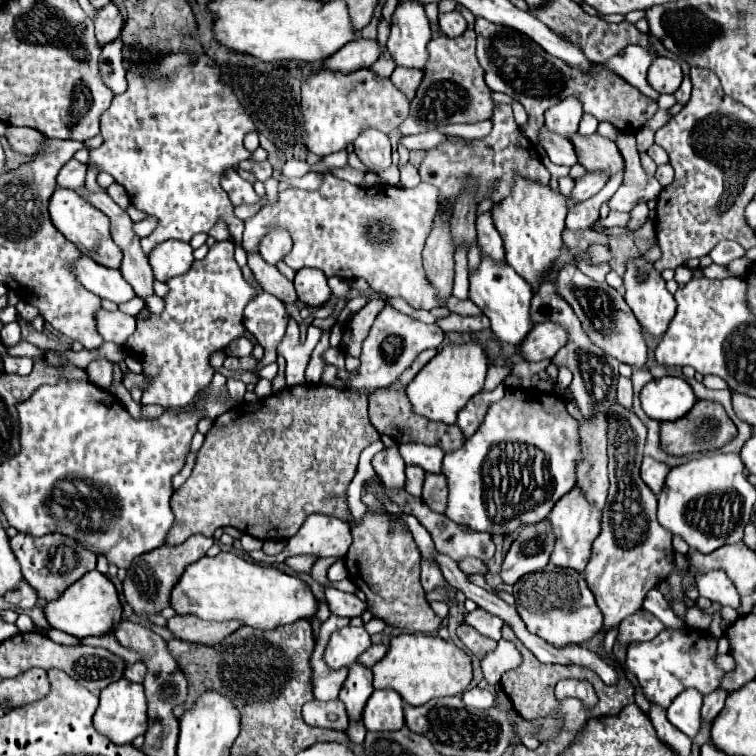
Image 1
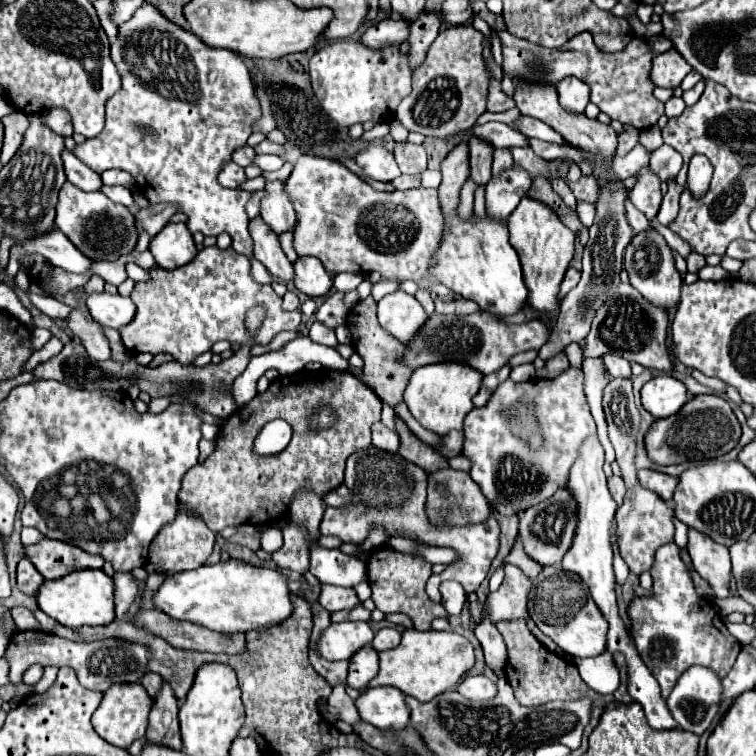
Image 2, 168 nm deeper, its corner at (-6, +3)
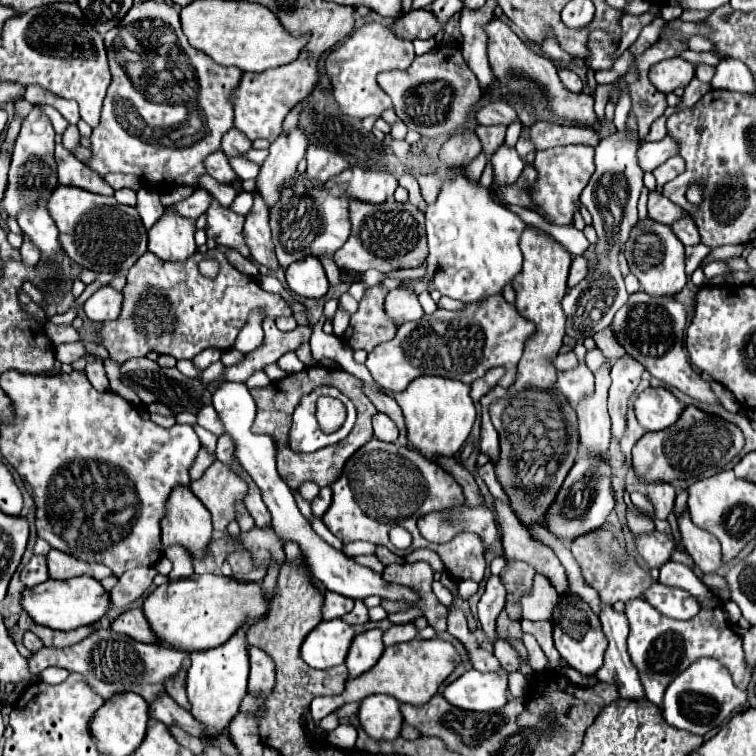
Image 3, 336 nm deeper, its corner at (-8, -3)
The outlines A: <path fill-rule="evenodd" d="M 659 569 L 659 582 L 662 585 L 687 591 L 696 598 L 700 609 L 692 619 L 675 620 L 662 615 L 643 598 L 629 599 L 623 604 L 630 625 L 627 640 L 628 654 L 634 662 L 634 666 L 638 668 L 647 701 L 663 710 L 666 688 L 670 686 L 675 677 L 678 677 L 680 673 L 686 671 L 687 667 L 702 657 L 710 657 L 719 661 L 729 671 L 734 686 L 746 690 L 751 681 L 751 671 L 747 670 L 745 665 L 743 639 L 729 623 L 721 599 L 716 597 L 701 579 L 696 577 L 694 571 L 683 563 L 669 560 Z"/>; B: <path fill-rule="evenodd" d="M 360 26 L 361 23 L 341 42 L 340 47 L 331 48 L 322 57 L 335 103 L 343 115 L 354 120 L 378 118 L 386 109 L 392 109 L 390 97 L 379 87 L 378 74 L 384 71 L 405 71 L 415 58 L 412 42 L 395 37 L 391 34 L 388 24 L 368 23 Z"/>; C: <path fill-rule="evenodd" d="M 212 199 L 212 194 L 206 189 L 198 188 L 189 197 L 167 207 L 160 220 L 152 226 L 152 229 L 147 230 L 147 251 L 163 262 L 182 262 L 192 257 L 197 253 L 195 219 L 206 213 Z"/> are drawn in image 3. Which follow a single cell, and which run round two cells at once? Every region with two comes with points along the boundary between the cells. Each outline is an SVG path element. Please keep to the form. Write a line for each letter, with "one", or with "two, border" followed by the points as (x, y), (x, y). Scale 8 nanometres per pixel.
A: one
B: one
C: two, border (166, 208), (169, 212), (175, 212), (183, 217), (194, 220)

